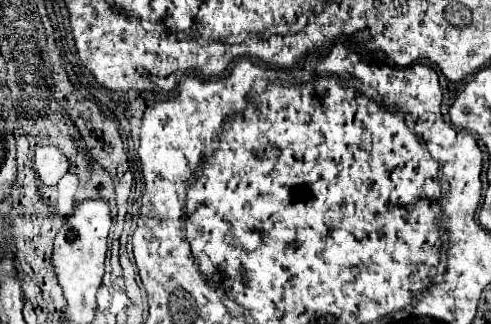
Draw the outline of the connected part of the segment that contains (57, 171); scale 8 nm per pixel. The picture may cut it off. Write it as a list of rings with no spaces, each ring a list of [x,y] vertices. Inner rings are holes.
[[[41,146],[35,152],[35,170],[39,174],[39,182],[45,186],[55,186],[59,178],[69,170],[69,160],[55,146]]]

